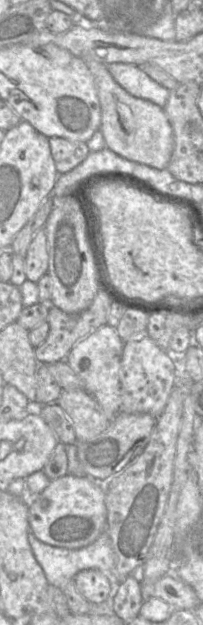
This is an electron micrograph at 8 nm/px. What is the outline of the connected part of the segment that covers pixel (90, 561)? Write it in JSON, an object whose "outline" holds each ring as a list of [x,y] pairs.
{"outline":[[[107,529],[92,544],[80,549],[67,549],[55,547],[41,542],[30,530],[28,540],[37,562],[42,567],[44,574],[50,585],[63,588],[70,581],[73,581],[78,572],[86,569],[97,569],[103,572],[109,579],[115,579],[116,556],[112,547],[112,542]]]}

